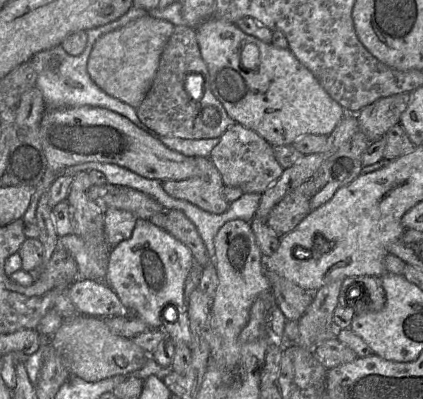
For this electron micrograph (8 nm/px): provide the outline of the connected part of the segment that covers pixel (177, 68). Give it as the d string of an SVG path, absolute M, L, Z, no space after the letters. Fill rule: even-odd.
M186 25L175 26L159 61L154 80L140 105L136 108L140 121L160 136L183 139L210 139L220 136L234 123L209 85L209 74L198 46L196 31ZM199 73L204 78L203 95L194 99L184 89L185 77Z

